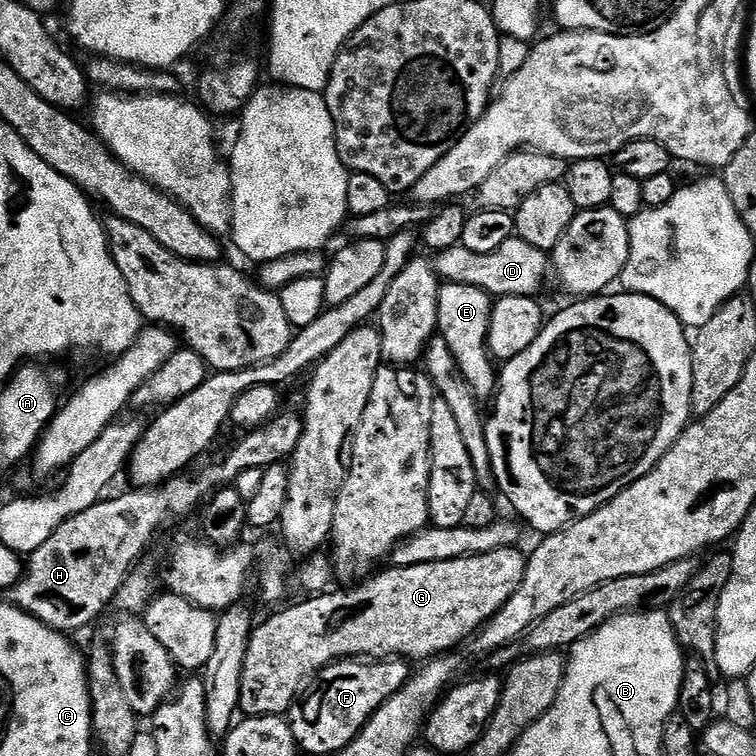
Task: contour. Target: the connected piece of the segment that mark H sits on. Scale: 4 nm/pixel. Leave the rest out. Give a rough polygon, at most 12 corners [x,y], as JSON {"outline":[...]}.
{"outline":[[281,411],[193,476],[105,498],[27,557],[11,603],[94,623],[164,523],[243,472],[291,461]]}

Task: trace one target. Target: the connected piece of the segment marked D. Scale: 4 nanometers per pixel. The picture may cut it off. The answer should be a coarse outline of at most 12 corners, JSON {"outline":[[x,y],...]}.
{"outline":[[519,238],[490,254],[435,253],[443,283],[493,298],[536,296],[549,257]]}

